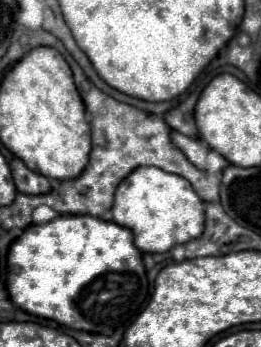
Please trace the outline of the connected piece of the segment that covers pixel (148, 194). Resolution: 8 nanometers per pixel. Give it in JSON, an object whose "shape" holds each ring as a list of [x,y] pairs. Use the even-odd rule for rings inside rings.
{"shape":[[[137,167],[115,191],[113,221],[133,231],[135,245],[143,253],[165,253],[175,245],[201,237],[205,231],[205,205],[191,183],[179,175],[165,173],[159,167]]]}

